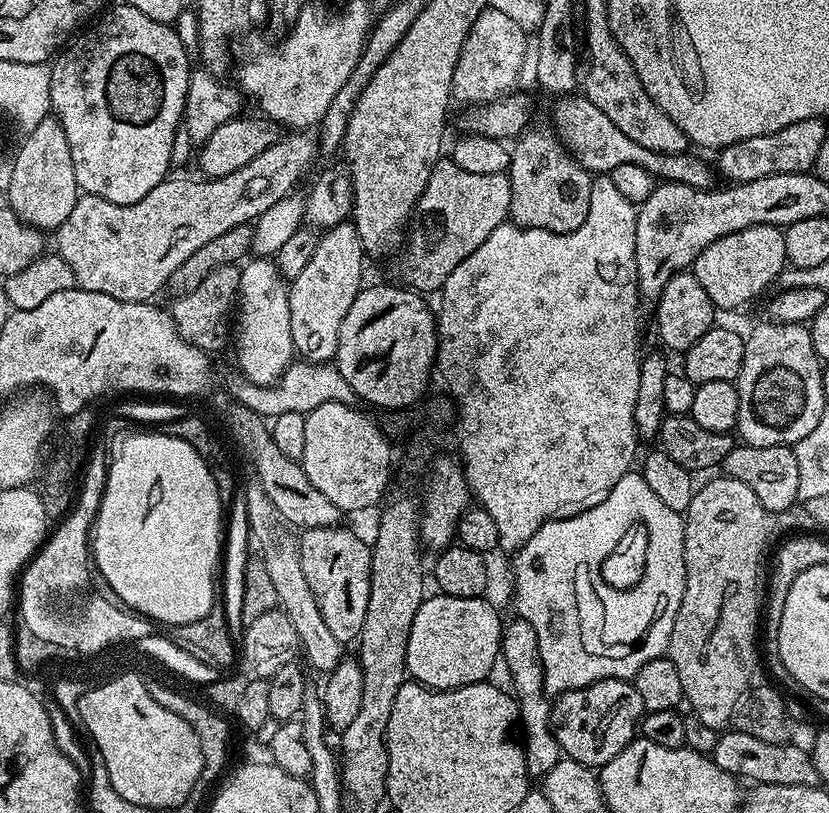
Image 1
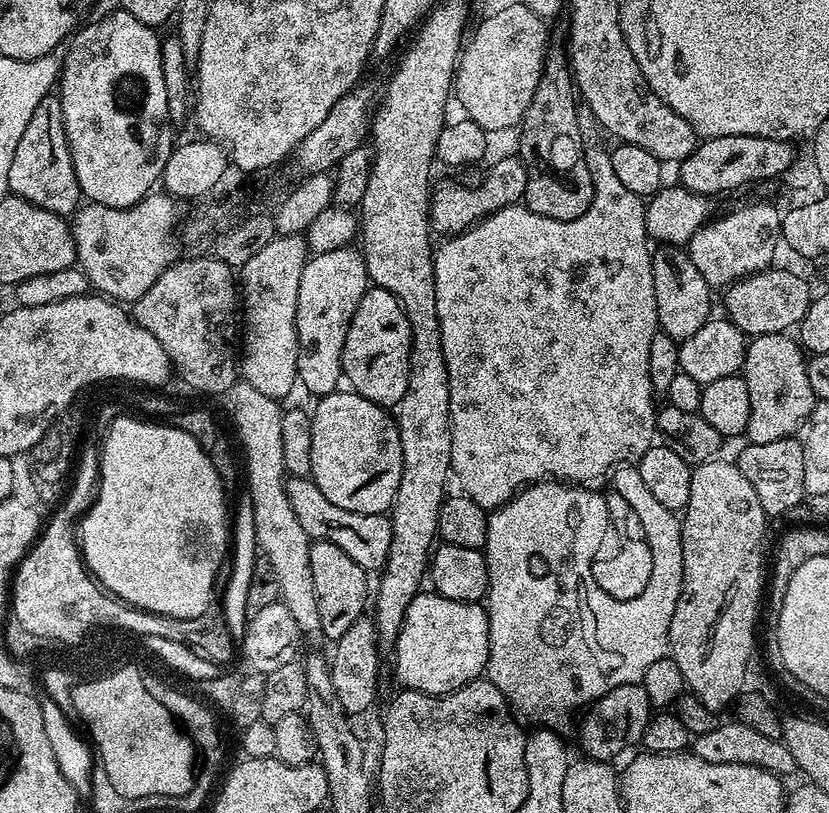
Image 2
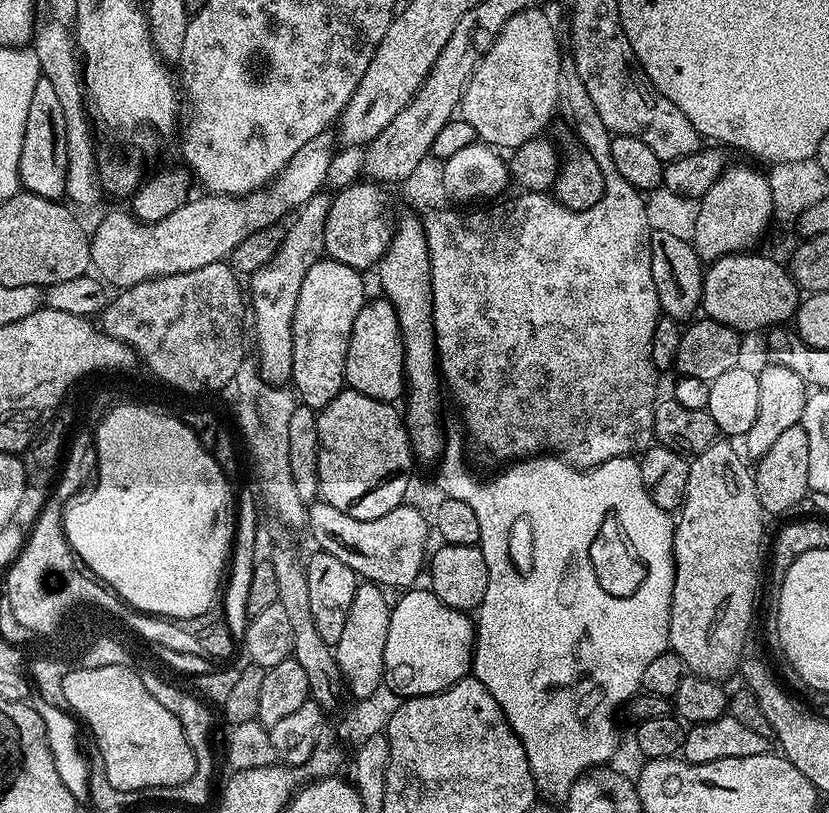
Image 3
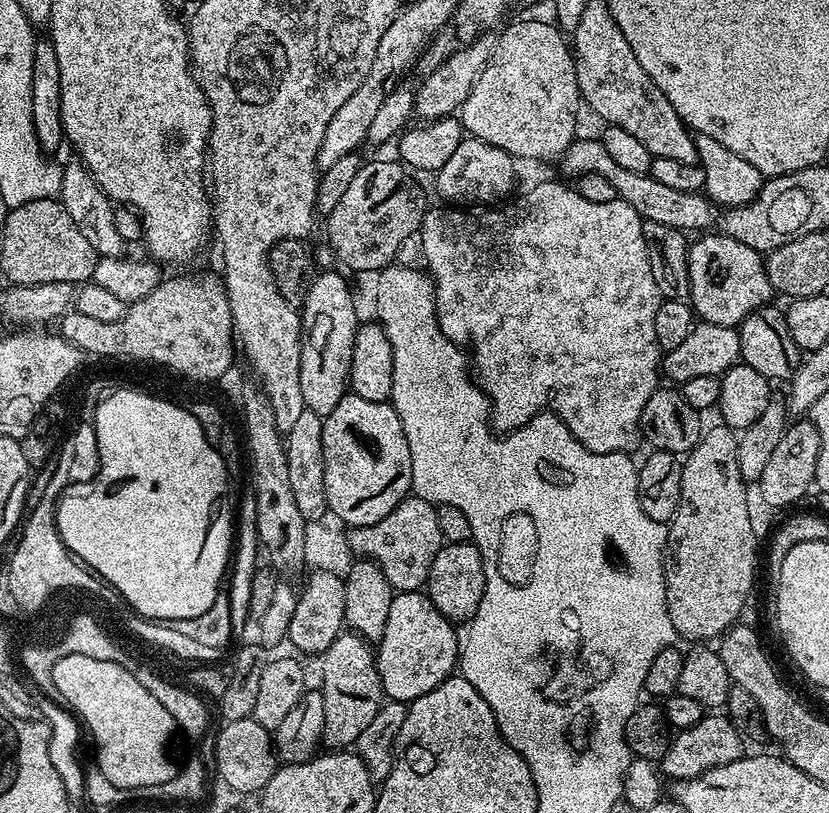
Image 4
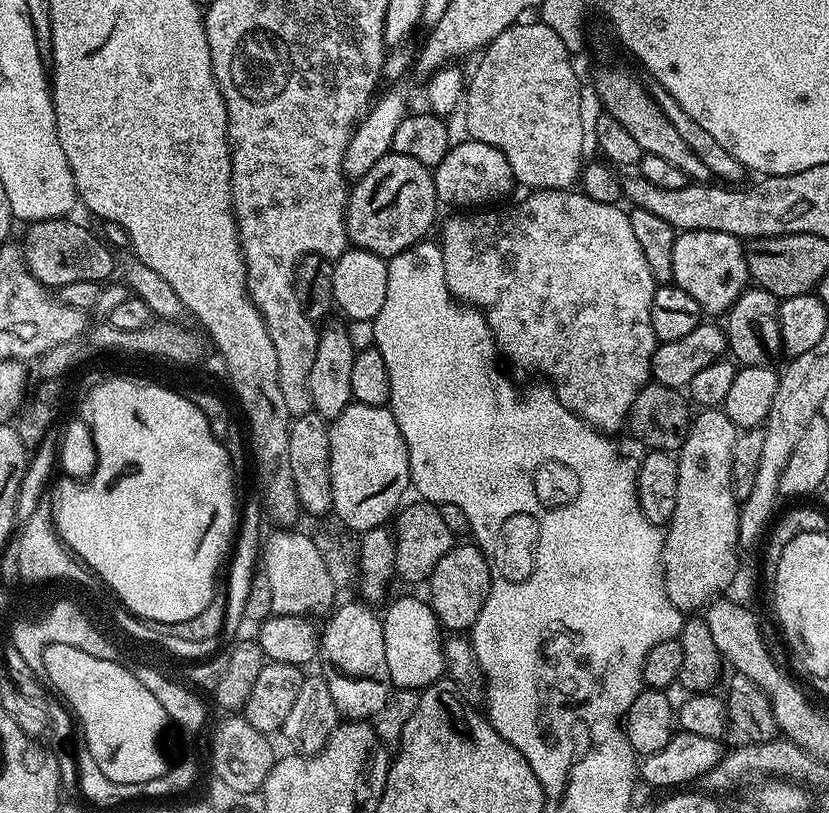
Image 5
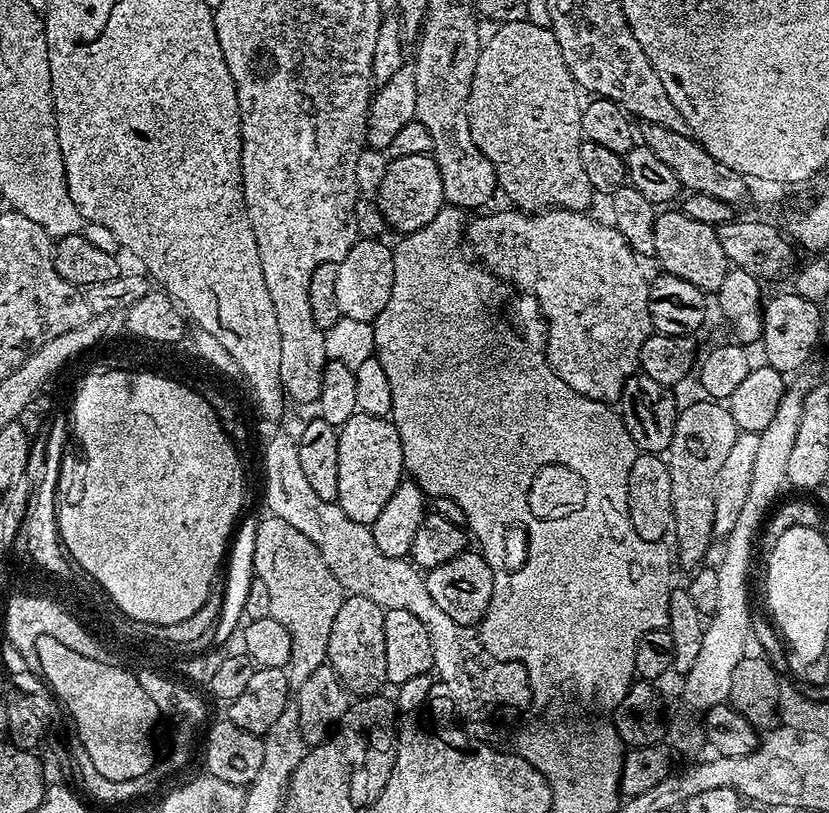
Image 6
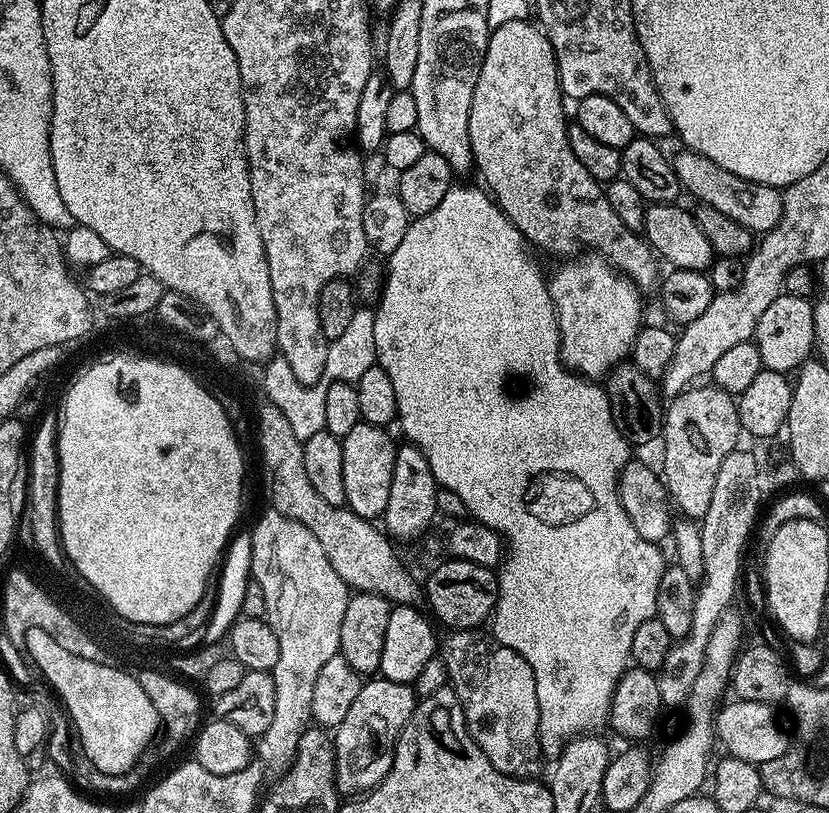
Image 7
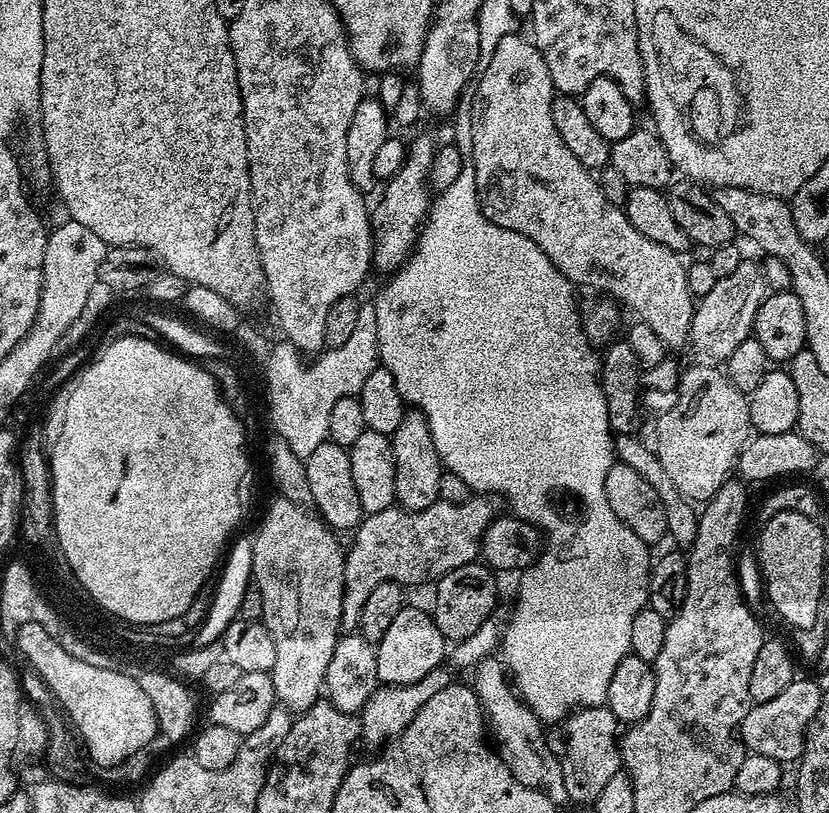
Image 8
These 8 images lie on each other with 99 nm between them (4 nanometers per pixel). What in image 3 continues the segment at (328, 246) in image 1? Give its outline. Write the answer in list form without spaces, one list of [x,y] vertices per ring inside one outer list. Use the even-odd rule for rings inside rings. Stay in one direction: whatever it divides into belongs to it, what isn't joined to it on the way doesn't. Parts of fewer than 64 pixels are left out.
[[[337,260],[315,261],[302,280],[293,316],[293,370],[291,387],[305,408],[327,406],[346,387],[346,350],[358,310],[366,302],[364,280],[359,271]]]

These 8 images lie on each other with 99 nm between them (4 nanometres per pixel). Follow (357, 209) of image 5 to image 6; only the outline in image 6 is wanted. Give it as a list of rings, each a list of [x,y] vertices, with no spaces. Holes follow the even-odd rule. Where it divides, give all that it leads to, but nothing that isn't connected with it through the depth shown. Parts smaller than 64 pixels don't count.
[[[410,154],[397,156],[386,170],[385,178],[378,191],[379,213],[384,217],[389,229],[407,234],[426,226],[445,207],[443,182],[440,168],[435,155]]]

